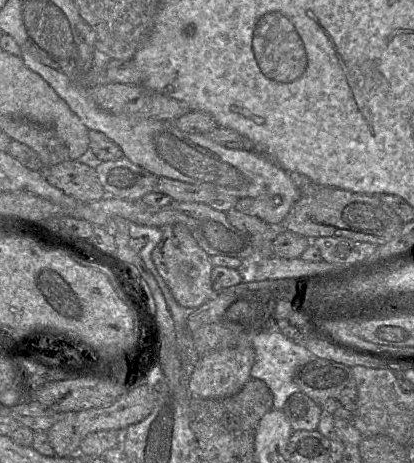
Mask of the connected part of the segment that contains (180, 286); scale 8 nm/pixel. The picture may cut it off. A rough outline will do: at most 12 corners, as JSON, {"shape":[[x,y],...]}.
{"shape":[[166,225],[152,261],[177,303],[214,296],[210,256]]}

